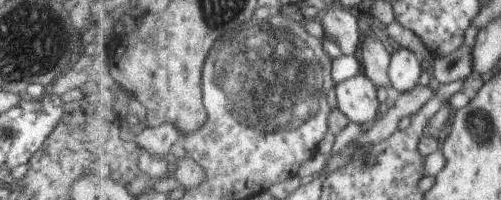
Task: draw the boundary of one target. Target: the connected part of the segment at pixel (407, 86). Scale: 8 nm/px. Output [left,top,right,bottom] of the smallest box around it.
[389,47,427,93]

